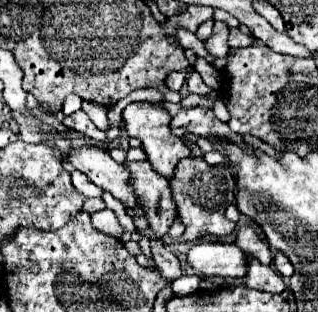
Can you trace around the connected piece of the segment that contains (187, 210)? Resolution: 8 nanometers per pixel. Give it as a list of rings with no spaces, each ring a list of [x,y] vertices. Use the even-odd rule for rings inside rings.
[[[187,157],[185,161],[179,161],[173,177],[171,177],[171,189],[173,189],[173,201],[177,203],[177,213],[185,223],[185,233],[175,239],[177,243],[185,241],[199,241],[201,237],[227,237],[235,231],[235,223],[231,223],[225,217],[225,209],[235,199],[235,179],[227,165],[209,165],[203,159]]]

